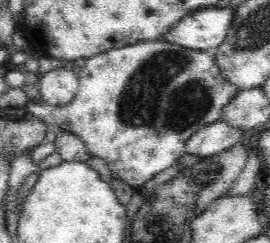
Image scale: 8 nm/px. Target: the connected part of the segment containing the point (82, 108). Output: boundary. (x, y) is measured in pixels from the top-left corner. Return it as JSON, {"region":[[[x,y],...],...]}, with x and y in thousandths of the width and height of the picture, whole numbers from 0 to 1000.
{"region":[[[611,165],[419,198],[315,251],[285,305],[296,362],[256,428],[189,436],[167,420],[122,424],[107,407],[96,440],[178,519],[215,527],[233,506],[259,510],[263,543],[311,584],[333,642],[381,650],[422,733],[448,737],[504,778],[585,708],[648,675],[689,630],[685,597],[700,564],[819,490],[833,436],[889,374],[859,337],[830,325],[796,239],[800,202],[733,210]]]}

